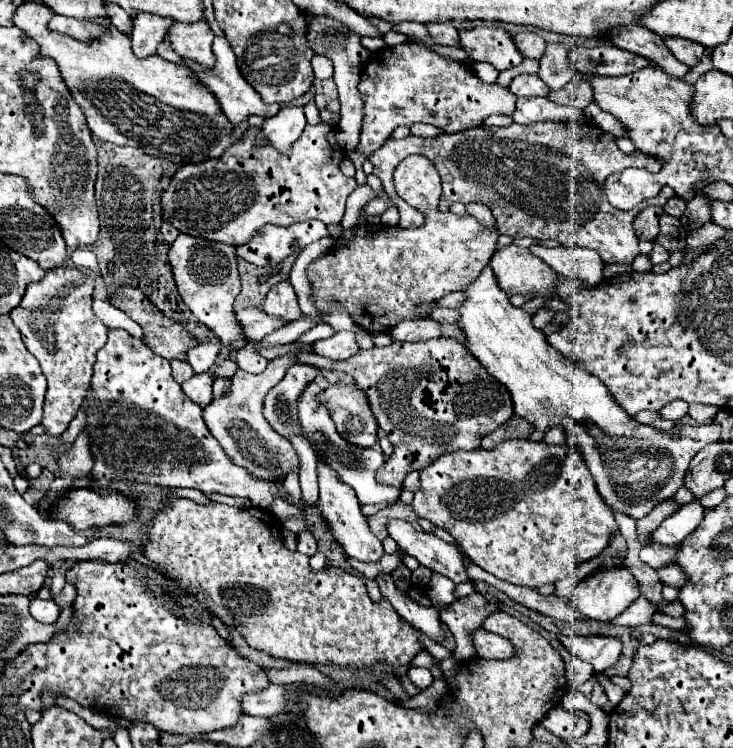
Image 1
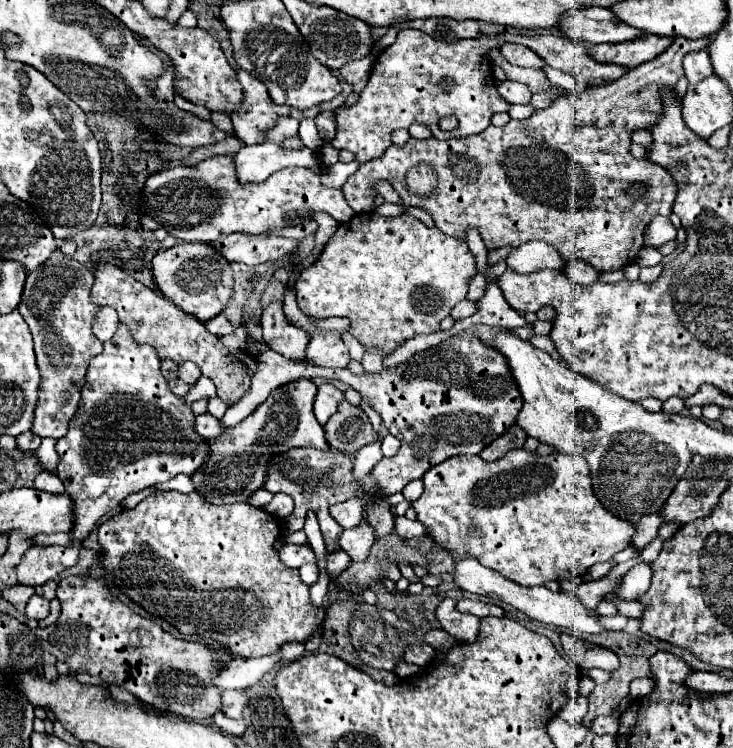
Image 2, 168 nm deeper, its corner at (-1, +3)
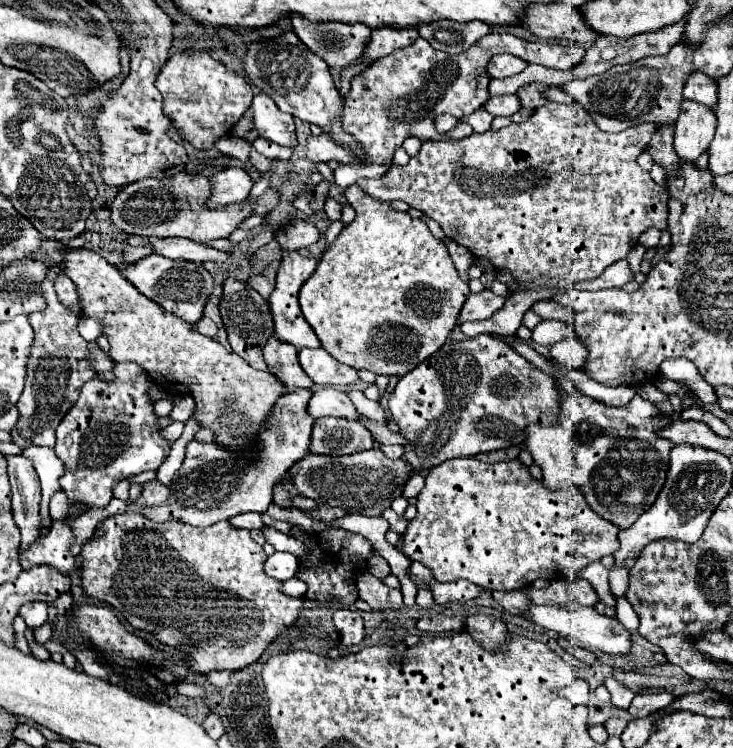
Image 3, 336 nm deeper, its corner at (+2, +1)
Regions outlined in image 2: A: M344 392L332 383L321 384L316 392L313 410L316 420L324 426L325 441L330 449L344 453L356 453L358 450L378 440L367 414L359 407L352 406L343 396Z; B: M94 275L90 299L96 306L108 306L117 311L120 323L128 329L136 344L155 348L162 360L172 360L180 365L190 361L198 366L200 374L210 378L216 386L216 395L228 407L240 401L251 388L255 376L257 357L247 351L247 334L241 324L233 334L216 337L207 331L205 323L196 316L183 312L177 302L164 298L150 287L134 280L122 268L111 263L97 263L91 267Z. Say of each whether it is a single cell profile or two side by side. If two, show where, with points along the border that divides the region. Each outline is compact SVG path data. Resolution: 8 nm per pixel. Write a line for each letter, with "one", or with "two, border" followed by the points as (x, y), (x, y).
A: two, border (344, 399), (337, 405), (336, 410), (324, 425)
B: two, border (220, 337), (220, 341), (228, 349), (246, 350)

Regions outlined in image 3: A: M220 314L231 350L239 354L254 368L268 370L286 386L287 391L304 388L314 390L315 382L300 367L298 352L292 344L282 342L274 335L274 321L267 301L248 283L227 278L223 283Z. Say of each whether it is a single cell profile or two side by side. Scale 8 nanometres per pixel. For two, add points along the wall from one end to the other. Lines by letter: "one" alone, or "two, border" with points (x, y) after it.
A: two, border (273, 335), (265, 342), (262, 349), (262, 356), (266, 362), (267, 369)

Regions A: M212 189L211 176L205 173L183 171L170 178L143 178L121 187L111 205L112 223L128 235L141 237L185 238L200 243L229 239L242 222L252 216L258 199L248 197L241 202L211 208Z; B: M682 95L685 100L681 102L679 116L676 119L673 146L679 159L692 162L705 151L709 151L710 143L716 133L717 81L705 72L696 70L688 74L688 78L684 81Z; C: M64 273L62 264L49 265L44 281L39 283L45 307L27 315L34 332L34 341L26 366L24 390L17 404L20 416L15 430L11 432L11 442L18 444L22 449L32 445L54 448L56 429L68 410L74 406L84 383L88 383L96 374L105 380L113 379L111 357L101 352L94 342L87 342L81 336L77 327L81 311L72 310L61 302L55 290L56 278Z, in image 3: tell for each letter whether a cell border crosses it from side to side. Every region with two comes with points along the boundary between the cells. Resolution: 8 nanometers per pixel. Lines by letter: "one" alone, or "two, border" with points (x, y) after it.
A: one
B: two, border (685, 99), (694, 99), (714, 109)
C: two, border (89, 342), (92, 367), (96, 373)

